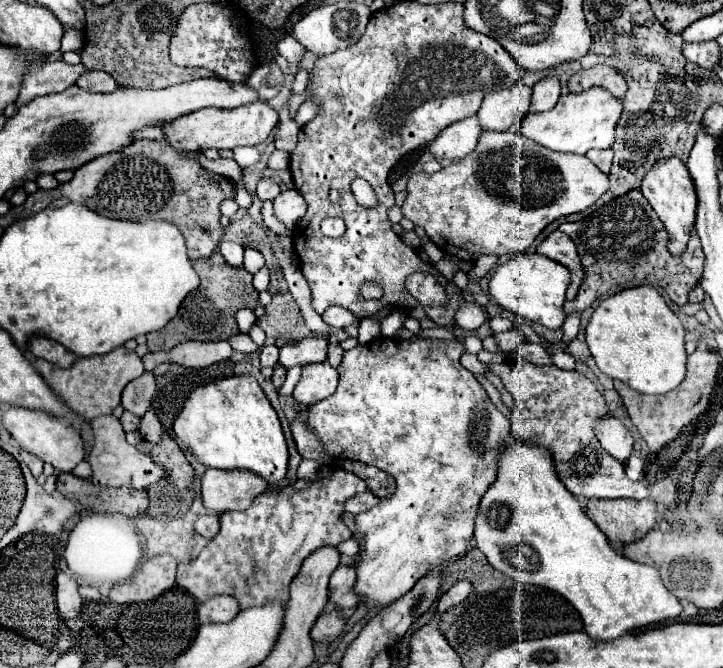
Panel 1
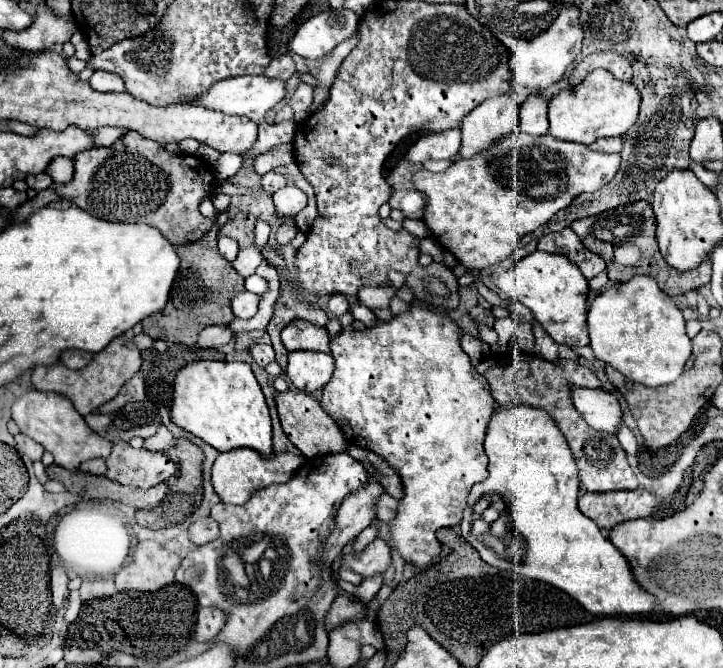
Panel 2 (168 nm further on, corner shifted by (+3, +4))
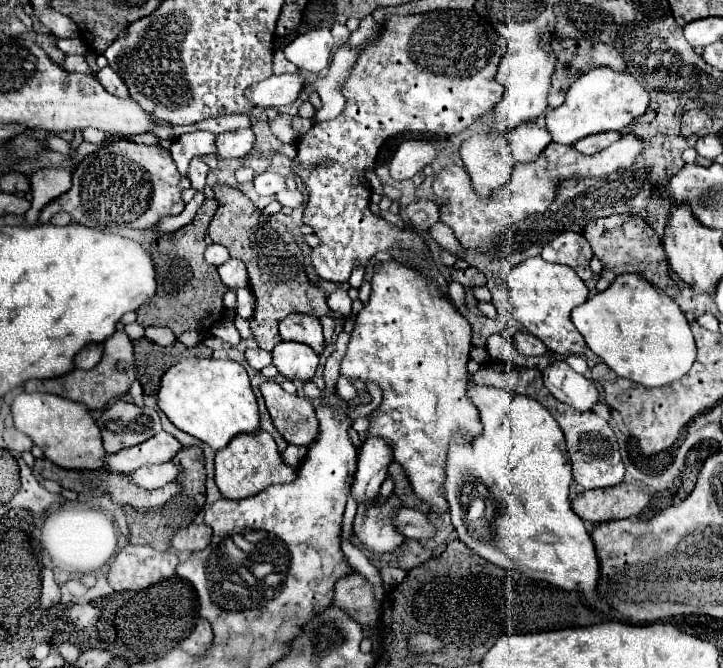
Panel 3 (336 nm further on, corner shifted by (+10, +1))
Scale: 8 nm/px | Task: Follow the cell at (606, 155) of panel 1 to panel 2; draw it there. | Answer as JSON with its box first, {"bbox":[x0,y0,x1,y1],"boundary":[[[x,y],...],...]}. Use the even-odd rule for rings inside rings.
{"bbox":[591,136,623,152],"boundary":[[[613,136],[613,138],[597,138],[591,148],[597,150],[597,152],[619,152],[621,150],[621,144],[623,144],[623,138],[621,136]]]}

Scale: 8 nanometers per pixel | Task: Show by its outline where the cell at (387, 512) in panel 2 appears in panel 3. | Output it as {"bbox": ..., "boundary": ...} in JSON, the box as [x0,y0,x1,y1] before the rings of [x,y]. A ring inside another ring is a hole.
{"bbox":[392,507,434,539],"boundary":[[[396,507],[392,513],[392,523],[398,533],[402,533],[408,539],[428,539],[434,535],[434,525],[428,521],[428,517],[416,509],[408,507]]]}

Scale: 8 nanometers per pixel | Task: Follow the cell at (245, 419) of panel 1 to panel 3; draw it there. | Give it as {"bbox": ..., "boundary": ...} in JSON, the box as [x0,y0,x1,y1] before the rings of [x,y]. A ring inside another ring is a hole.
{"bbox":[158,357,260,449],"boundary":[[[190,357],[172,365],[160,381],[158,407],[184,433],[204,441],[212,449],[224,449],[236,435],[256,433],[260,415],[246,369],[230,359]]]}

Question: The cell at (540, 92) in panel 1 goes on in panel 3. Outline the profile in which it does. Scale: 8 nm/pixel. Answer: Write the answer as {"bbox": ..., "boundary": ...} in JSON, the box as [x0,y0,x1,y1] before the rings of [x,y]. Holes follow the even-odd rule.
{"bbox":[510,121,550,163],"boundary":[[[530,121],[530,123],[522,123],[518,125],[512,133],[510,133],[510,147],[512,147],[512,155],[516,161],[528,163],[530,159],[536,159],[540,155],[540,151],[550,143],[550,133]]]}

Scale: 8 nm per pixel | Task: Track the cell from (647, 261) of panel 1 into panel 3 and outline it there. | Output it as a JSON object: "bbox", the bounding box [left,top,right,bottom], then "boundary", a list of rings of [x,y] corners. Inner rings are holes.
{"bbox":[582,215,680,297],"boundary":[[[610,215],[604,219],[594,219],[584,227],[582,235],[588,239],[594,257],[604,265],[604,271],[596,283],[598,291],[608,289],[610,283],[622,273],[636,273],[662,289],[668,297],[676,297],[680,293],[678,283],[670,277],[666,253],[660,245],[660,239],[642,215]]]}

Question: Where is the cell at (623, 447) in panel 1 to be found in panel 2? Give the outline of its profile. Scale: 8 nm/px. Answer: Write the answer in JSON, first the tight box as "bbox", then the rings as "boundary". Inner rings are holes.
{"bbox":[573,388,621,434],"boundary":[[[573,388],[573,404],[591,428],[617,434],[621,408],[615,394],[597,388]]]}

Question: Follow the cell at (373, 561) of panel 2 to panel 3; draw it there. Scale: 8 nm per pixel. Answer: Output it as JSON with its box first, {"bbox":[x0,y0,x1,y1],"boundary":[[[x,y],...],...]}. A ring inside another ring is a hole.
{"bbox":[354,497,404,555],"boundary":[[[390,497],[386,503],[378,503],[376,499],[374,507],[358,507],[354,517],[354,535],[374,555],[390,553],[404,541],[404,537],[390,527],[390,507],[394,507],[394,503],[400,501]]]}

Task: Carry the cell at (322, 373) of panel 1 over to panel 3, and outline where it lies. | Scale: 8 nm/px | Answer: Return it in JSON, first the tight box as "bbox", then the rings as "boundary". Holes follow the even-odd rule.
{"bbox":[272,341,318,381],"boundary":[[[282,341],[272,351],[272,365],[290,381],[310,381],[318,367],[318,355],[306,345]]]}

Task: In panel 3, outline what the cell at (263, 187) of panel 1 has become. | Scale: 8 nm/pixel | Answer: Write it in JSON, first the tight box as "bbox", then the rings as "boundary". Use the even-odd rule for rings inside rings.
{"bbox":[254,171,286,195],"boundary":[[[266,171],[254,179],[254,187],[258,195],[276,195],[278,191],[286,189],[286,179],[280,173]]]}

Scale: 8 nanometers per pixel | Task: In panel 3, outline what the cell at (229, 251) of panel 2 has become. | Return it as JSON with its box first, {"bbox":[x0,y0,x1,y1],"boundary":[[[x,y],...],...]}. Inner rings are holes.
{"bbox":[206,243,230,267],"boundary":[[[210,243],[208,249],[206,249],[206,261],[214,267],[220,267],[224,261],[228,261],[230,255],[228,255],[228,249],[218,245],[218,243]]]}

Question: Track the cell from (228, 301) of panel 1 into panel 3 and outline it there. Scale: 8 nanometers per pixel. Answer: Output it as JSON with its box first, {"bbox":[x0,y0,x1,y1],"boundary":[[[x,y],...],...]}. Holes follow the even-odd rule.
{"bbox":[138,199,228,337],"boundary":[[[206,199],[190,225],[170,233],[170,237],[168,233],[164,233],[150,245],[150,253],[154,255],[154,261],[158,265],[158,289],[154,299],[138,311],[138,323],[142,327],[168,327],[176,337],[180,337],[184,331],[206,333],[214,323],[222,319],[222,295],[228,291],[228,287],[222,283],[216,267],[212,267],[204,259],[204,237],[216,209],[216,199]]]}

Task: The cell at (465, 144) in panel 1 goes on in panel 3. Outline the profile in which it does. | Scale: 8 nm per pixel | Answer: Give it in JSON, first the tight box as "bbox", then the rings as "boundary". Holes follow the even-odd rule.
{"bbox":[390,141,438,179],"boundary":[[[402,141],[390,161],[390,175],[394,179],[410,179],[438,157],[438,147],[428,141]]]}

